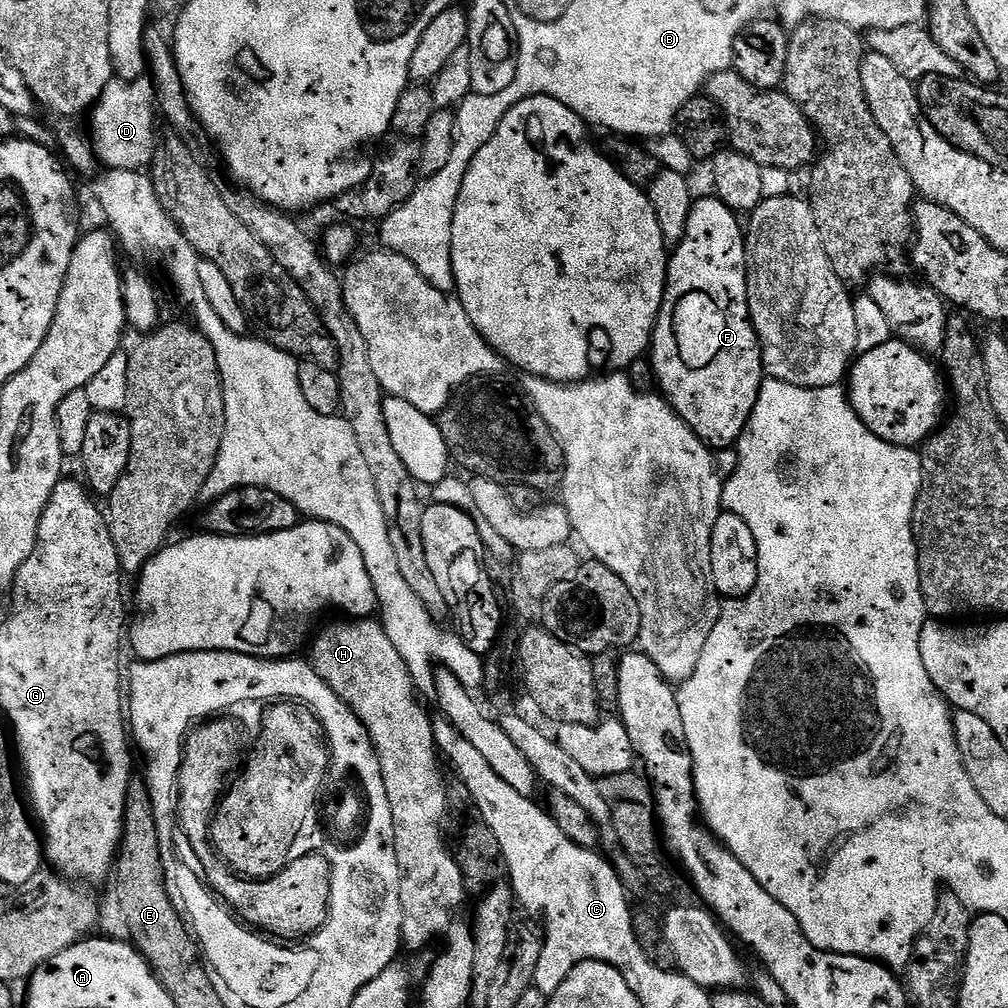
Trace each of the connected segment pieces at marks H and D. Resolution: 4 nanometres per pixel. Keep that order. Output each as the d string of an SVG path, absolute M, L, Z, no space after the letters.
M370 618L341 621L313 639L315 642L308 660L319 678L344 700L344 704L360 720L360 724L372 739L382 770L382 782L386 786L386 798L390 802L390 814L394 814L394 850L400 875L402 944L404 948L424 948L451 926L452 915L459 910L460 903L466 900L462 874L446 843L442 820L440 824L440 815L448 804L448 792L444 789L443 778L440 777L441 761L438 759L436 739L432 733L433 719L427 716L420 706L421 701L412 683L412 675L409 674L406 662L400 657L398 650L394 649L390 638L386 638L383 625Z
M148 74L138 77L132 83L124 83L113 78L106 86L106 90L102 90L98 103L90 112L90 117L92 116L90 147L95 152L97 161L105 169L139 172L151 165L158 143L158 131L156 132L158 109L155 102L156 86Z

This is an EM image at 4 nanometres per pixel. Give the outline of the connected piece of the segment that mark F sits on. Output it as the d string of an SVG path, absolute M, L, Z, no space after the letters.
M718 198L712 200L697 199L690 210L690 216L686 222L686 234L680 245L671 253L668 261L668 281L664 287L664 297L660 313L656 319L656 328L652 331L652 343L650 345L650 359L652 361L652 375L659 391L665 400L672 406L672 410L681 416L686 426L694 433L702 443L707 444L709 449L731 449L744 432L746 422L754 410L754 402L760 393L760 385L766 379L764 363L762 362L762 350L760 339L752 325L752 319L748 313L748 259L744 249L745 229L738 221L737 213L728 209Z

